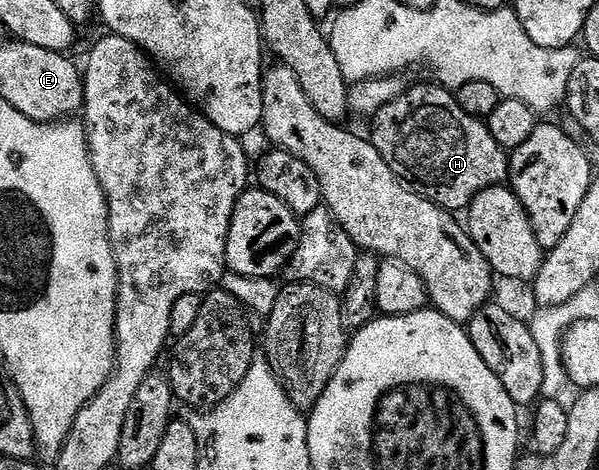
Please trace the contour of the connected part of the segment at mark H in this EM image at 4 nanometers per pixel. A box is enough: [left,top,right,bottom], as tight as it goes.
[372,85,510,212]

